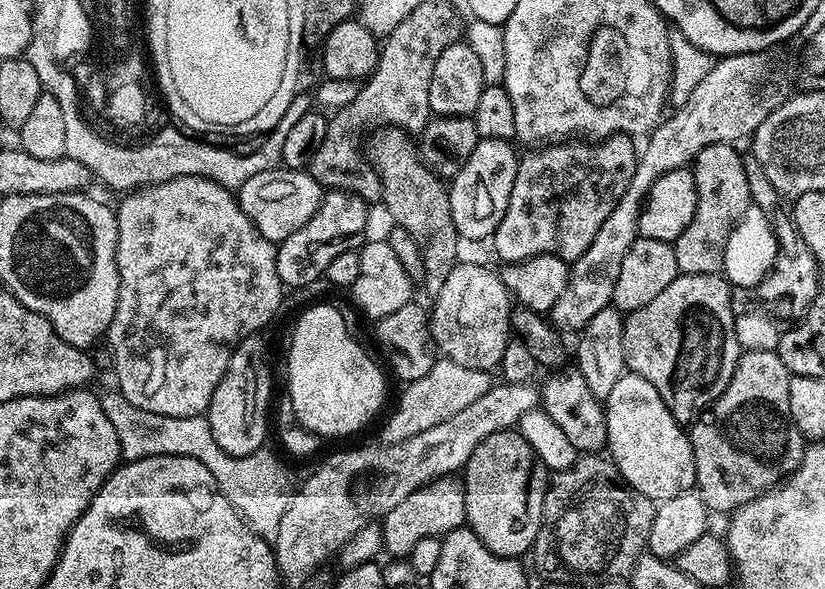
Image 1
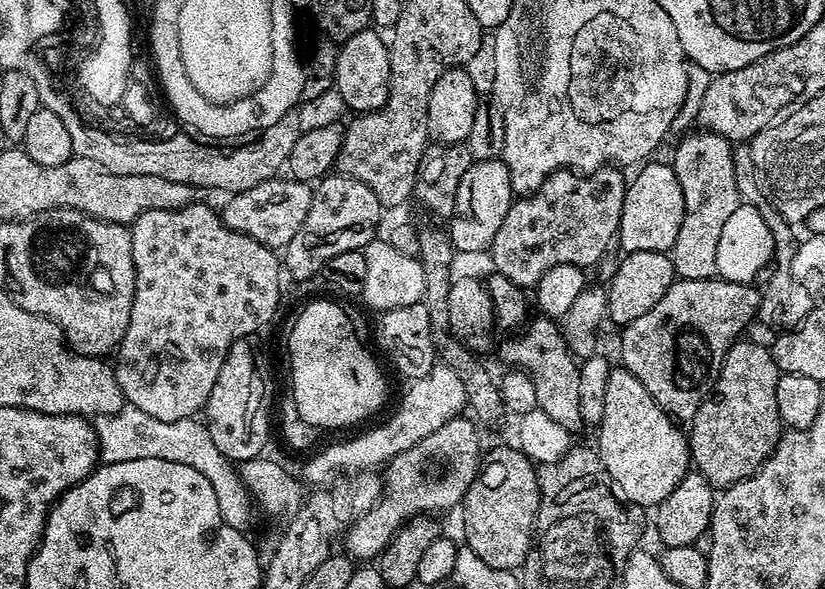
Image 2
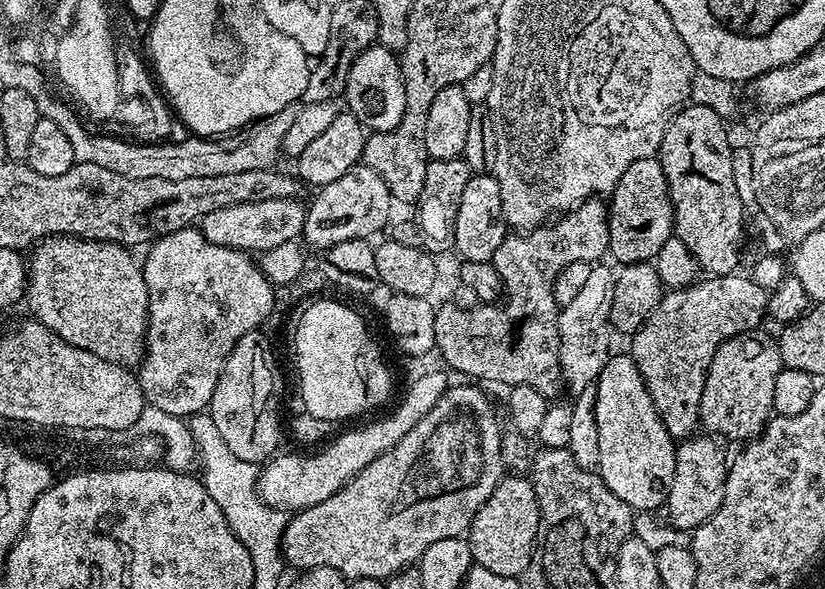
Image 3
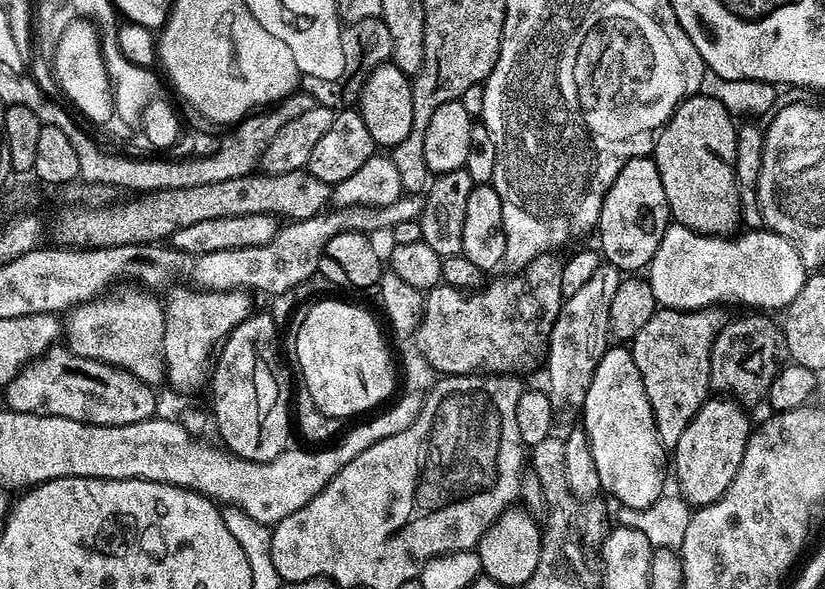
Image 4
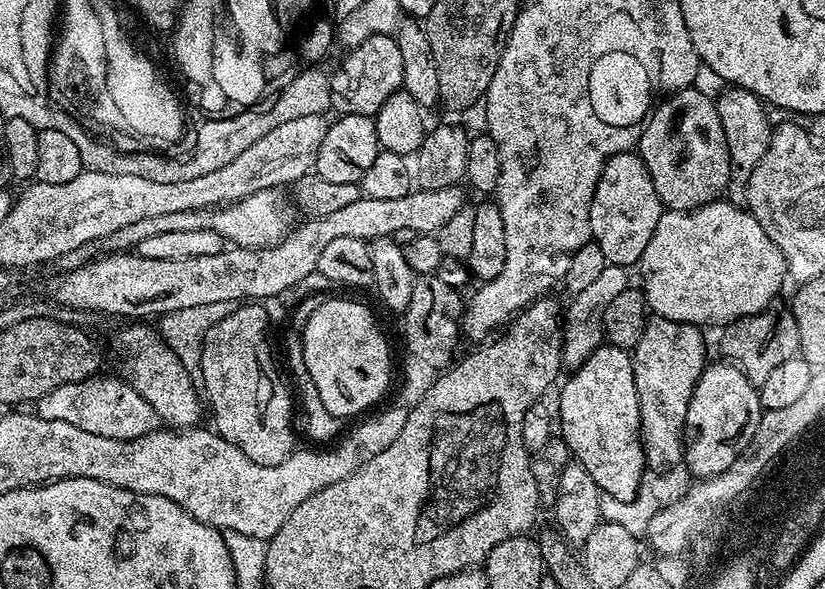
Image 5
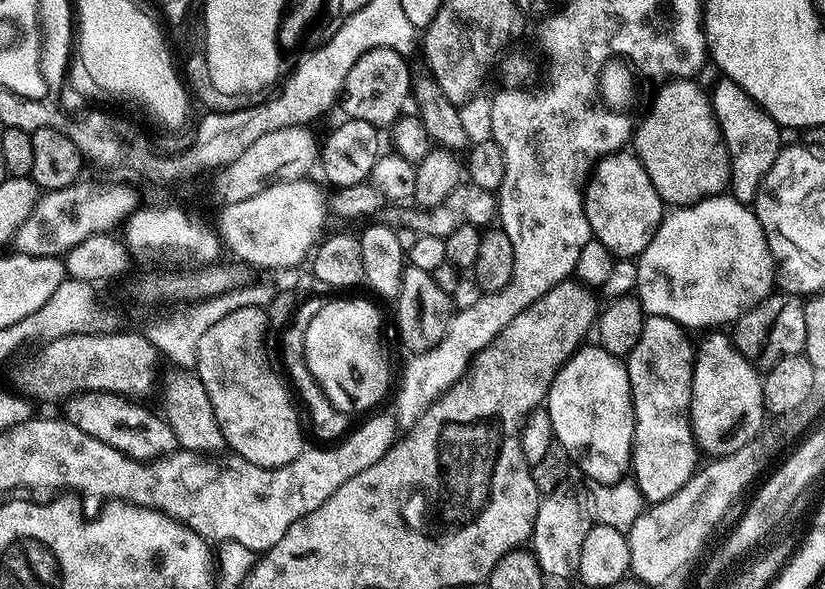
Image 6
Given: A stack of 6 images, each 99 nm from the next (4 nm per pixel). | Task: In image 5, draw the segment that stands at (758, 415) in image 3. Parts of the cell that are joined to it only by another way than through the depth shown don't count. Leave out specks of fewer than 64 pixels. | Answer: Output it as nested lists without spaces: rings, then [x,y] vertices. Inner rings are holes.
[[[769,306],[763,312],[753,316],[742,317],[728,324],[720,336],[720,352],[725,361],[731,362],[736,367],[749,374],[763,374],[774,370],[786,358],[797,355],[800,350],[798,326],[791,307],[776,308]]]

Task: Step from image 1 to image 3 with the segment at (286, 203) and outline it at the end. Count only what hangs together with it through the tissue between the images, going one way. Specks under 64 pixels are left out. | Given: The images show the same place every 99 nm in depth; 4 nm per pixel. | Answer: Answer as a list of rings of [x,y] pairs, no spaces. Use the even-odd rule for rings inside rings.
[[[266,198],[266,202],[242,202],[238,206],[222,206],[222,210],[214,210],[201,216],[198,221],[200,233],[214,246],[237,248],[249,254],[263,254],[266,250],[274,250],[274,246],[282,246],[282,242],[297,239],[304,231],[305,205],[299,199]]]

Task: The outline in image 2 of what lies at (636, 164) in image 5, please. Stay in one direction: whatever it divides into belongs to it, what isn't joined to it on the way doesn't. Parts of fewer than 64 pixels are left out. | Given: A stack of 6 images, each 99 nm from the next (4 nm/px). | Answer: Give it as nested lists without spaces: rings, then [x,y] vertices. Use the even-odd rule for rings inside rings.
[[[645,163],[639,169],[641,172],[627,181],[624,189],[618,244],[624,247],[625,253],[638,250],[671,253],[674,238],[678,238],[678,230],[682,230],[684,199],[680,180],[674,174],[671,163],[652,163]]]

